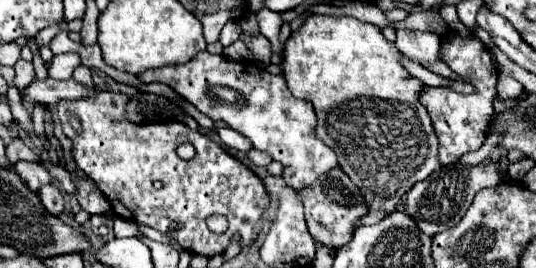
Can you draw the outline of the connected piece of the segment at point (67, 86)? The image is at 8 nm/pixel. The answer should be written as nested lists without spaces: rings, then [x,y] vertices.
[[[47,78],[47,80],[33,80],[31,86],[23,92],[23,98],[55,108],[61,100],[75,100],[75,98],[83,98],[83,96],[95,96],[95,94],[97,94],[95,88],[93,90],[85,88],[85,86],[77,84],[73,78],[69,78],[69,80]]]

